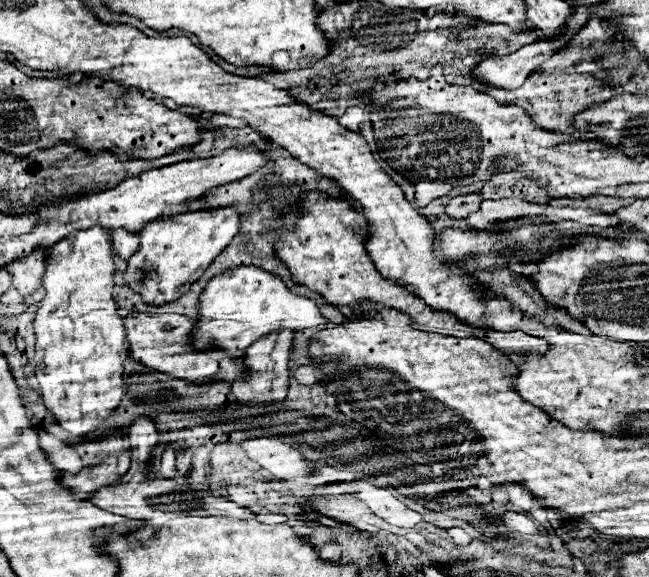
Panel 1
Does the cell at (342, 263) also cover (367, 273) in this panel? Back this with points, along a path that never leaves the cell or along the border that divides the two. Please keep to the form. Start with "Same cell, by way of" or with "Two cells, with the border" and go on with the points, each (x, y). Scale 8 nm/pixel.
Same cell, by way of (361, 270)

